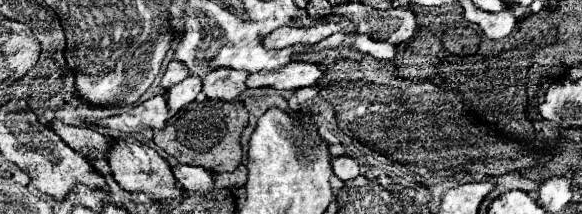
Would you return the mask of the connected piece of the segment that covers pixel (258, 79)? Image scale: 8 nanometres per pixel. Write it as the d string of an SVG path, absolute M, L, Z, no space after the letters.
M288 62L280 70L260 70L256 74L248 74L248 88L276 88L276 90L298 90L304 86L312 86L322 76L322 70L310 62Z

